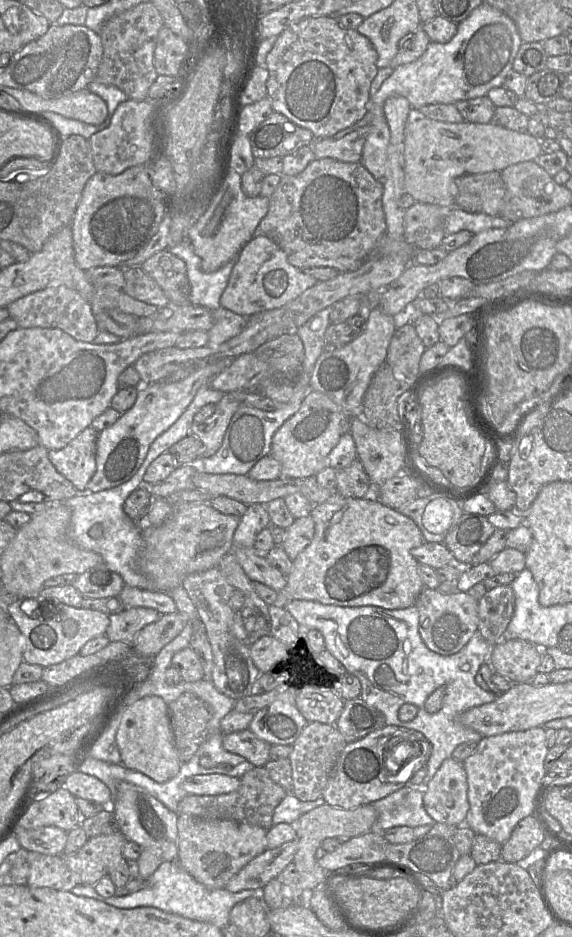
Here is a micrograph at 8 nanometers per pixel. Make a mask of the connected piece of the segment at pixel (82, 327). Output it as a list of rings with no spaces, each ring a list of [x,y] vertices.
[[[64,285],[51,286],[13,301],[7,307],[10,317],[21,328],[58,328],[78,341],[94,343],[99,326],[90,303],[77,291]]]

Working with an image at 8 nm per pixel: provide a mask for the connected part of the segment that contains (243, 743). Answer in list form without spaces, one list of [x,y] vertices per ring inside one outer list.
[[[248,728],[223,734],[222,745],[227,751],[244,757],[255,767],[264,767],[270,760],[271,744],[258,738]]]

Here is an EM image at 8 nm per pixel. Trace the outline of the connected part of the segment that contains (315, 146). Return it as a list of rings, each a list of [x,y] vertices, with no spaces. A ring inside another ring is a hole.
[[[370,125],[363,126],[340,139],[315,139],[309,146],[315,159],[332,158],[341,162],[356,163],[361,155]]]

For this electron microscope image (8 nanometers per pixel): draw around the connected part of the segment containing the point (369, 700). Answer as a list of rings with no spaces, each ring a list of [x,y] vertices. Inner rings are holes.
[[[291,600],[284,606],[284,608],[297,621],[297,623],[299,625],[300,640],[305,639],[304,637],[305,637],[306,633],[311,629],[318,630],[322,634],[322,636],[324,638],[326,649],[336,659],[338,659],[341,662],[341,664],[346,668],[348,673],[353,674],[354,676],[356,676],[359,679],[360,684],[361,684],[361,693],[360,693],[359,697],[362,698],[362,700],[364,700],[368,705],[377,708],[384,715],[387,725],[396,725],[398,727],[405,727],[408,729],[416,730],[416,731],[422,733],[425,736],[425,738],[429,741],[429,743],[431,744],[431,754],[429,756],[429,759],[421,767],[421,768],[424,768],[427,764],[427,775],[425,776],[425,778],[423,780],[422,788],[405,786],[405,787],[391,793],[390,795],[373,802],[371,805],[377,811],[378,816],[377,816],[377,820],[376,820],[372,830],[378,830],[378,831],[384,833],[387,829],[396,827],[396,826],[409,826],[412,828],[418,827],[418,826],[433,826],[436,822],[433,820],[433,818],[431,818],[428,815],[427,811],[425,810],[424,804],[423,804],[424,789],[425,789],[427,783],[431,780],[431,778],[437,772],[437,770],[439,769],[439,767],[441,766],[443,761],[449,757],[452,757],[452,753],[458,745],[465,743],[465,742],[471,742],[471,743],[477,744],[484,737],[481,734],[479,734],[478,732],[462,725],[458,721],[458,716],[462,712],[464,712],[470,708],[493,702],[497,698],[493,693],[487,692],[487,691],[483,690],[482,688],[480,688],[480,686],[477,685],[477,683],[475,682],[476,674],[478,673],[481,665],[485,662],[489,662],[488,658],[489,658],[489,654],[490,654],[492,646],[477,631],[474,633],[474,635],[471,637],[471,639],[468,641],[468,643],[459,652],[457,652],[453,655],[445,656],[445,655],[440,655],[436,652],[433,652],[425,645],[425,643],[423,642],[423,640],[420,636],[419,629],[418,629],[419,610],[415,605],[412,605],[410,607],[403,608],[403,609],[385,609],[385,608],[378,607],[378,606],[342,607],[342,606],[336,606],[336,605],[326,605],[326,604],[322,604],[322,603],[319,603],[316,601],[310,601],[310,600]],[[440,687],[445,687],[445,690],[446,690],[442,707],[436,713],[429,713],[425,710],[425,707],[424,707],[425,701],[429,697],[430,694],[432,694],[436,689],[438,689]]]

